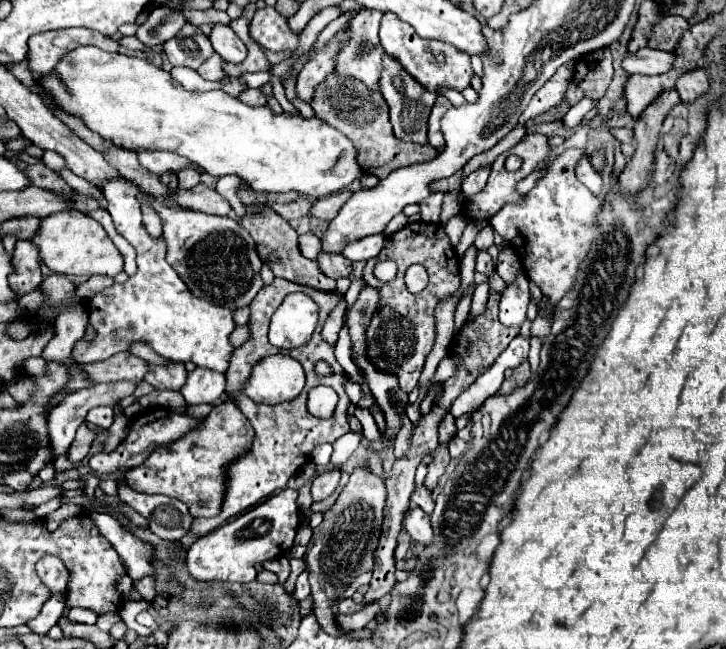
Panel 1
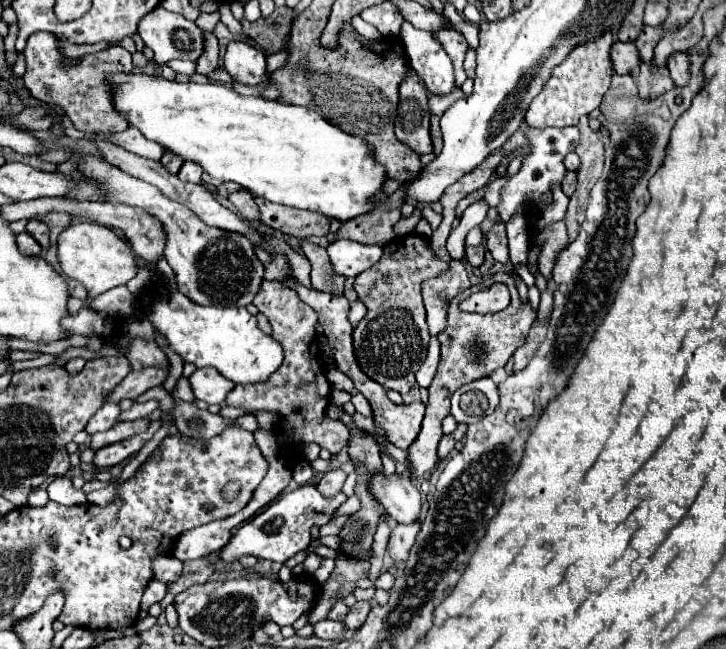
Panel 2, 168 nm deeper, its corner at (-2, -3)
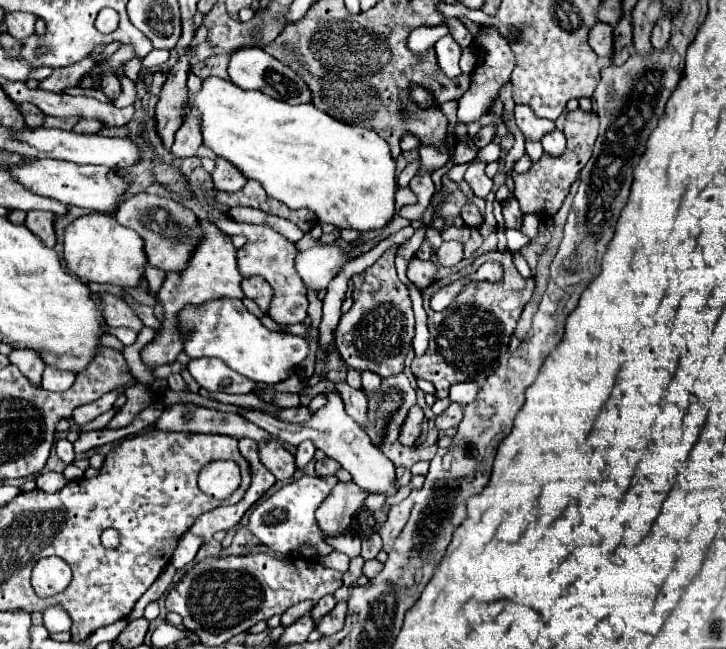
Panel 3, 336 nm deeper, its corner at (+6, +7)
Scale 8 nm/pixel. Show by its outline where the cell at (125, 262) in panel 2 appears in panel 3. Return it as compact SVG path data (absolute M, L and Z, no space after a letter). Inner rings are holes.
M104 213L84 215L68 225L64 233L64 259L68 269L84 281L116 283L126 289L140 285L148 265L142 237L136 231L122 227L114 215Z

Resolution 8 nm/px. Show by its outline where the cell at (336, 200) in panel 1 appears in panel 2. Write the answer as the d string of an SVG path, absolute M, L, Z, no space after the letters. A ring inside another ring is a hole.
M262 197L256 199L258 207L260 207L260 219L264 225L278 229L282 233L290 233L296 237L308 237L308 235L328 235L330 227L328 225L320 225L314 227L314 211L304 211L304 209L294 209L294 207L284 207L284 205L276 205L270 203Z

